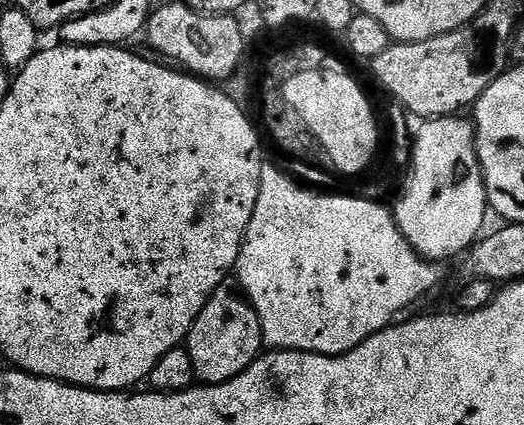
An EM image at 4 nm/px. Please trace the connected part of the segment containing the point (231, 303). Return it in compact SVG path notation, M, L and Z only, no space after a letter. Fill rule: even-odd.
M234 280L224 281L217 287L217 291L213 291L209 303L205 303L201 315L197 315L193 327L187 332L185 348L189 351L189 359L193 359L196 378L205 385L224 385L229 379L241 375L241 371L248 369L264 352L263 332L257 319L257 311L251 302L241 295L241 290Z

